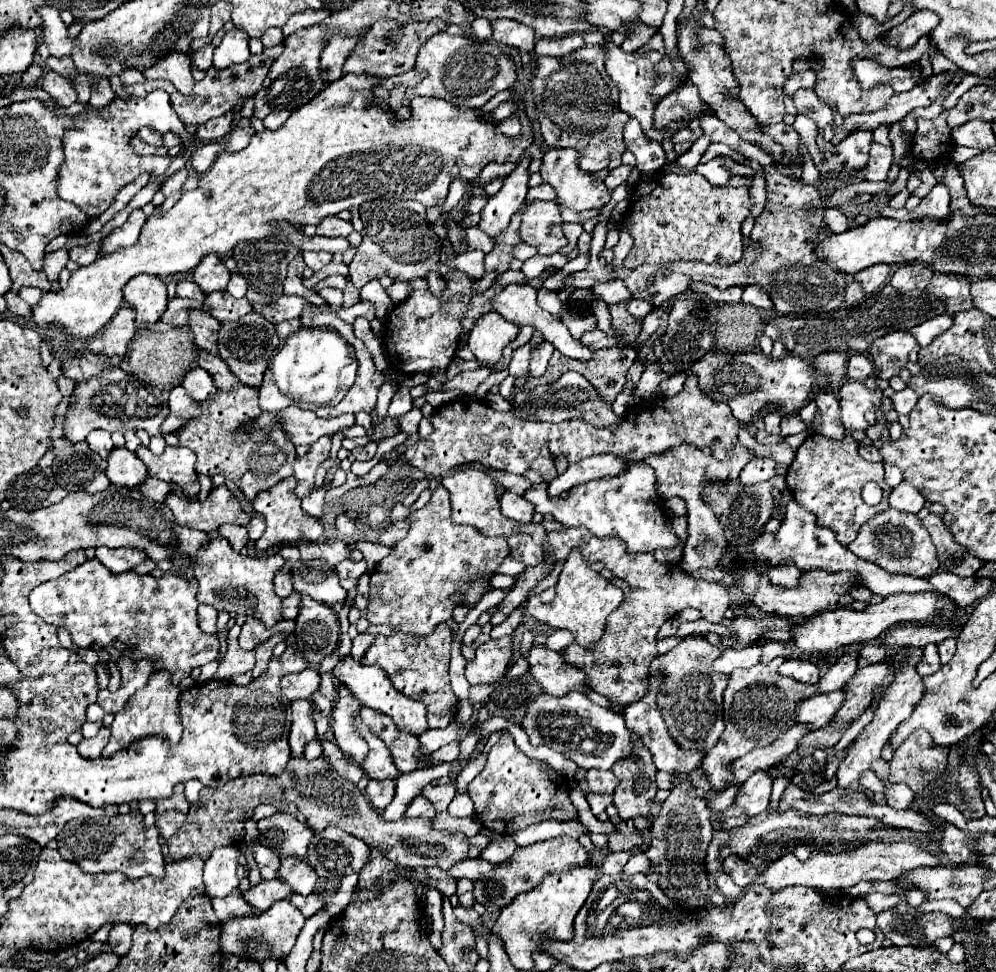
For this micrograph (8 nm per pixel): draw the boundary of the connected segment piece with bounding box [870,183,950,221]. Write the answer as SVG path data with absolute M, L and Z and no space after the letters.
M938 183L918 205L918 209L914 211L906 211L906 209L892 209L886 201L876 201L876 197L870 201L872 207L876 207L876 211L884 217L894 217L900 221L908 221L908 219L922 219L922 217L932 217L932 219L948 219L950 215L950 193L948 187L944 183Z

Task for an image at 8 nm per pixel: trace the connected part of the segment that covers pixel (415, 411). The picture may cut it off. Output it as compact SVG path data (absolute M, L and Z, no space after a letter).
M412 407L406 415L402 417L396 417L398 421L398 431L400 433L406 433L406 435L414 435L418 431L418 423L422 419L422 411L418 407Z

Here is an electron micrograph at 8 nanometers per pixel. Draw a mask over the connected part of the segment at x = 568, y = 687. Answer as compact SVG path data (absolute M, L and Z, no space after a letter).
M532 645L526 661L530 665L528 673L548 693L564 695L564 691L586 691L584 673L568 665L560 653L544 645Z

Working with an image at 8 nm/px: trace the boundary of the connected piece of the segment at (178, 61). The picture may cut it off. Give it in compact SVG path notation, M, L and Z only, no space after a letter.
M166 55L164 59L160 59L160 63L150 67L148 71L144 71L144 75L146 75L146 79L170 81L182 95L192 93L192 87L196 83L192 77L192 71L190 71L188 55Z

